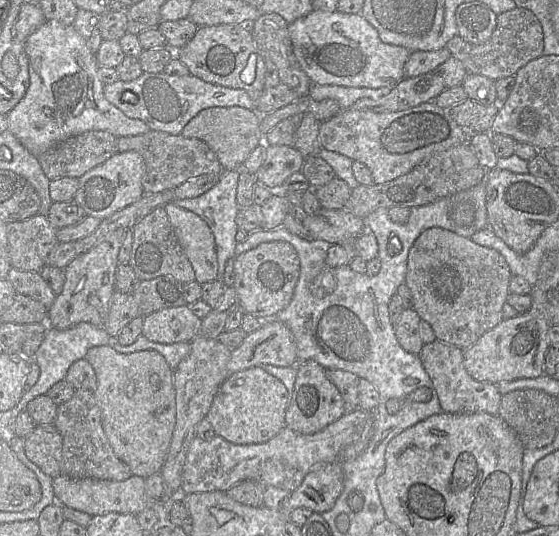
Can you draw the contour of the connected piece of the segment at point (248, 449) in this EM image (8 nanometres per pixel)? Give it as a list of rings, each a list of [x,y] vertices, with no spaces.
[[[356,408],[313,434],[300,434],[285,426],[265,443],[239,445],[220,436],[203,440],[196,436],[190,444],[182,474],[180,494],[227,491],[237,483],[254,480],[293,492],[312,470],[339,461],[342,447],[358,425],[373,417],[373,411]]]

